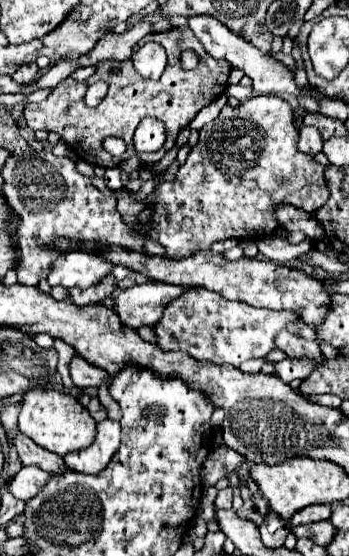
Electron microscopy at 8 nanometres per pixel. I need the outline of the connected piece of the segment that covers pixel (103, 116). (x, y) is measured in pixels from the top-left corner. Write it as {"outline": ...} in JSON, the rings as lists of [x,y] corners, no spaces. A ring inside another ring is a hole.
{"outline":[[[172,28],[172,30],[160,32],[160,34],[148,34],[144,40],[140,40],[136,44],[136,48],[140,48],[144,42],[158,42],[166,48],[168,66],[158,80],[142,78],[134,70],[132,60],[124,60],[124,62],[104,60],[98,64],[98,72],[86,84],[78,84],[76,80],[66,78],[40,104],[26,104],[24,116],[26,116],[28,126],[32,130],[58,132],[60,138],[78,154],[80,160],[86,160],[86,162],[102,166],[102,168],[114,168],[112,156],[108,152],[104,152],[104,148],[102,148],[104,138],[108,138],[108,136],[122,138],[126,142],[126,152],[122,158],[130,158],[130,156],[134,156],[132,134],[134,134],[138,122],[146,116],[154,116],[166,124],[166,142],[164,142],[164,148],[160,148],[160,152],[140,154],[140,162],[152,164],[152,162],[162,160],[162,156],[174,148],[178,132],[182,128],[186,128],[204,106],[208,106],[214,98],[218,98],[226,90],[228,76],[230,76],[232,68],[228,62],[216,62],[214,58],[210,58],[210,54],[206,54],[206,50],[202,50],[202,44],[198,42],[198,38],[194,38],[194,34],[190,34],[190,28]],[[186,50],[192,50],[198,54],[200,64],[196,66],[196,70],[182,68],[180,54]],[[114,68],[120,68],[120,74],[114,74],[112,72]],[[96,80],[106,80],[110,84],[110,88],[108,88],[106,98],[96,108],[88,108],[84,104],[84,92],[86,92],[86,86]]]}

